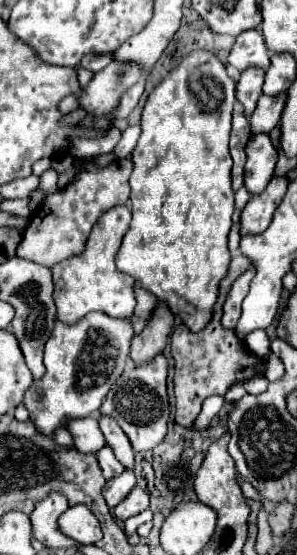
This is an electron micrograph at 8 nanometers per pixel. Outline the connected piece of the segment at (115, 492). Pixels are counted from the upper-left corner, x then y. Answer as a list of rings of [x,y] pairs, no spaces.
[[[124,470],[120,476],[108,480],[106,486],[104,486],[104,492],[102,492],[106,504],[110,508],[118,506],[130,494],[130,490],[134,488],[134,484],[136,484],[136,478],[134,478],[132,470]]]

